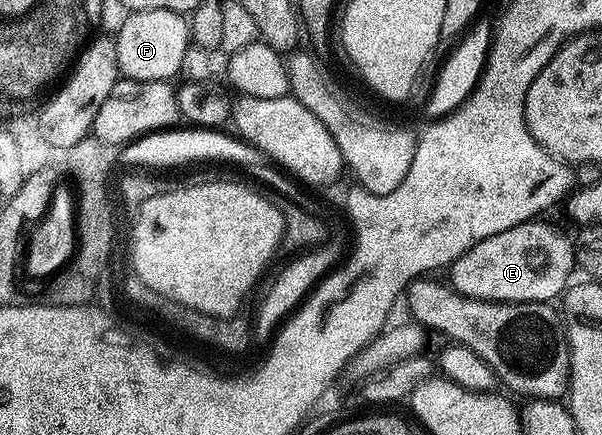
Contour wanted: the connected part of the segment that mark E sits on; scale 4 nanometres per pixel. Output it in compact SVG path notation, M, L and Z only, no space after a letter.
M546 219L525 221L516 227L508 227L508 231L500 231L500 235L492 235L480 243L476 243L464 255L460 255L449 266L448 278L453 292L463 297L472 297L476 301L544 301L553 302L553 297L561 298L571 280L570 272L575 272L574 241L566 238L558 229L553 229Z

